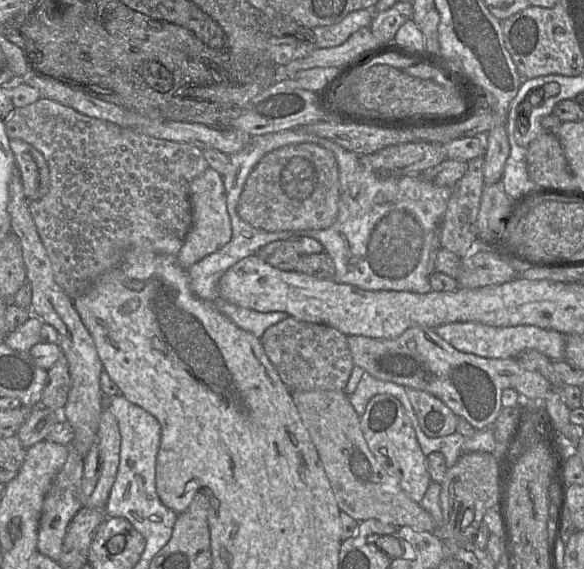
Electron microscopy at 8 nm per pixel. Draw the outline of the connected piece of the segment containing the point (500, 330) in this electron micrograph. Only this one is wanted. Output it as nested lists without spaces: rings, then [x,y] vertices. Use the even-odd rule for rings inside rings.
[[[453,322],[439,325],[435,332],[456,350],[483,358],[516,358],[524,350],[536,350],[552,361],[564,358],[566,336],[550,329],[533,325],[490,326],[479,322]]]

